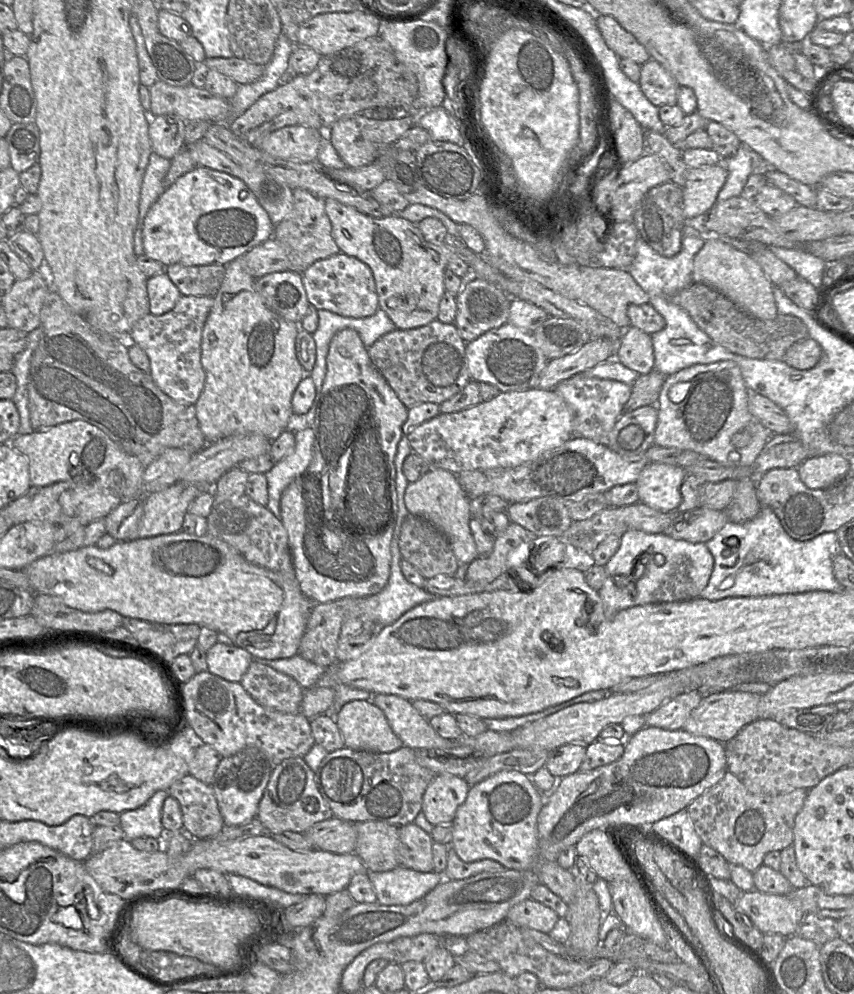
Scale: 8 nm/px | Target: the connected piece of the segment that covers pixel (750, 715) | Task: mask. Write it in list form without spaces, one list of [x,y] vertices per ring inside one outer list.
[[[714,691],[704,695],[699,705],[692,710],[683,729],[697,736],[714,739],[723,744],[735,737],[739,731],[758,718],[761,695],[745,691]]]

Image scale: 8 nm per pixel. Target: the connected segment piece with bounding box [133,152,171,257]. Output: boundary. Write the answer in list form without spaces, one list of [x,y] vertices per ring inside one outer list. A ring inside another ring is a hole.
[[[152,152],[149,156],[142,182],[138,207],[137,225],[133,236],[133,250],[136,257],[144,255],[142,244],[142,227],[150,207],[164,192],[164,179],[169,170],[171,160]]]

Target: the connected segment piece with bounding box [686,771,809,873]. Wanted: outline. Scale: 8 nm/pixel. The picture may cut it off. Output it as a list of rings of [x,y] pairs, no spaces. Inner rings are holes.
[[[727,771],[717,784],[693,800],[686,809],[704,845],[719,852],[729,864],[743,866],[754,873],[768,852],[793,845],[795,818],[804,805],[808,790],[797,788],[778,795],[753,794]]]

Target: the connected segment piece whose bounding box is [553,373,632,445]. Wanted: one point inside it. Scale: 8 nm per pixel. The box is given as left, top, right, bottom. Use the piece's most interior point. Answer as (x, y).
(596, 403)

